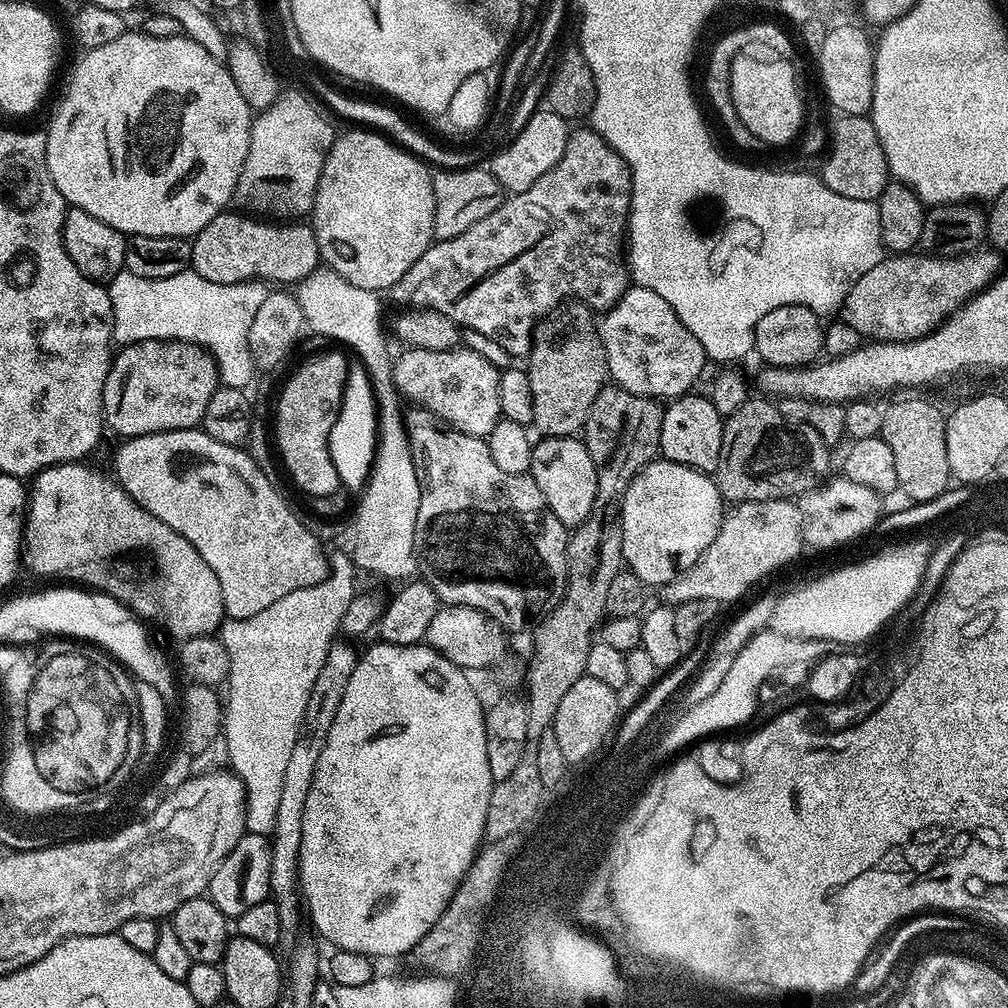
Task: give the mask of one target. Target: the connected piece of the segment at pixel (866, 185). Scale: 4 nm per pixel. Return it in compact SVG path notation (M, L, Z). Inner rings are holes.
M841 115L839 119L836 125L831 125L826 155L823 157L824 169L819 169L818 175L826 186L830 186L830 190L834 190L834 194L842 194L842 198L877 201L890 182L882 142L878 142L878 134L868 116Z

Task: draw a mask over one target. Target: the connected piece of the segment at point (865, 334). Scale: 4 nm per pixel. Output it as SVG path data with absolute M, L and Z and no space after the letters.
M984 251L969 252L967 256L889 255L850 285L842 319L854 326L861 338L872 342L922 338L1000 275L1001 253Z

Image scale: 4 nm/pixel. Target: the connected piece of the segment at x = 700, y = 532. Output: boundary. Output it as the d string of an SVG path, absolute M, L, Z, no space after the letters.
M663 458L651 460L624 495L622 554L625 565L646 586L663 586L678 578L714 542L724 521L726 501L709 473Z

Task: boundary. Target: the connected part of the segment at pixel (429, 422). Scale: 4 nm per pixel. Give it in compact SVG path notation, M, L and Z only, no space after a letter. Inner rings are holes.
M412 406L409 409L409 412L408 409L406 412L408 445L414 462L414 470L418 474L420 483L418 518L414 530L414 542L416 543L414 551L419 575L425 584L430 585L436 591L436 597L441 605L470 606L489 616L495 624L500 625L509 633L520 632L523 628L528 627L531 629L539 624L545 616L550 615L554 606L558 606L558 602L564 597L564 588L568 584L566 550L568 549L569 529L565 528L562 522L558 522L558 518L554 518L554 510L550 510L550 506L546 506L546 498L542 498L542 490L538 490L538 482L534 482L531 474L506 474L506 470L502 470L494 463L494 458L490 458L487 439L447 427L434 413L428 412L425 408Z

